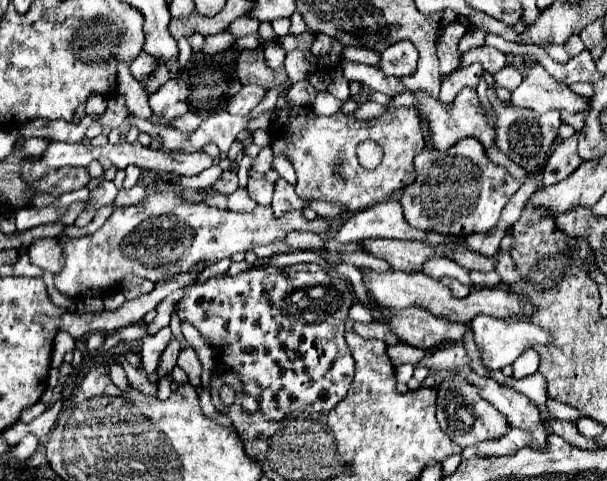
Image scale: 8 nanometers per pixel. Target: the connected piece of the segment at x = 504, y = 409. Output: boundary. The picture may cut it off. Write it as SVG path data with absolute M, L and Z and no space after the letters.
M467 369L451 371L451 373L459 373L463 379L473 383L475 387L479 387L483 399L487 399L491 405L495 405L507 417L511 427L529 429L533 433L531 447L545 447L545 441L547 441L545 423L539 415L539 409L525 395L513 391L511 387L503 387L489 377L479 377Z

